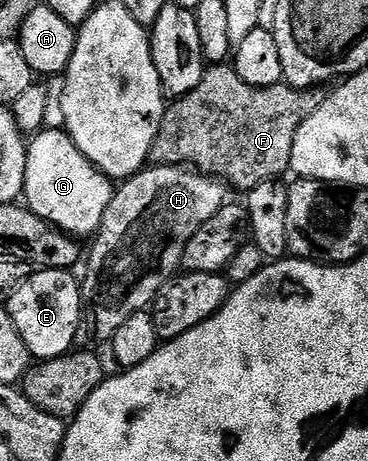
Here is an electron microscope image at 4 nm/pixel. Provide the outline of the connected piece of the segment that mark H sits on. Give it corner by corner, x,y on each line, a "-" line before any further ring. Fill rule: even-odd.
154,165
153,167
143,169
142,172
137,173
135,177
125,178
124,183
119,184
117,188
115,188
112,203
108,203
108,211
104,211
102,227
93,238
92,244
94,244
94,246
88,249
88,260
85,262
85,265
87,264
86,278
83,276
80,281
82,286
84,321
88,329
90,325
92,332
99,333
99,335
103,337
103,342
109,343
116,335
118,328
124,324
126,320
132,319
132,315
149,310
158,298
158,292
179,272
184,249
188,247
188,239
192,239
192,235
196,235
196,231
200,231
200,227
204,227
204,223
208,223
208,219
212,219
212,215
216,215
216,211
220,211
222,206
227,204
228,197
226,197
226,192
228,192
227,186
223,184
219,178
207,177
204,173
180,165

